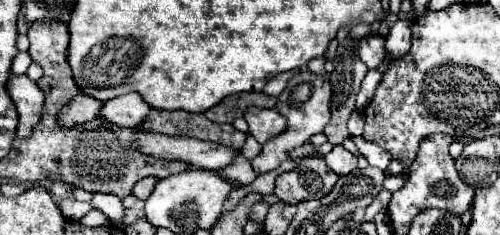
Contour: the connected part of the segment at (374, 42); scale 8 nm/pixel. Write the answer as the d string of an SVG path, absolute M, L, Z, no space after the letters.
M372 34L364 40L360 40L360 60L372 70L372 68L378 68L384 60L384 38L378 36L378 34Z

